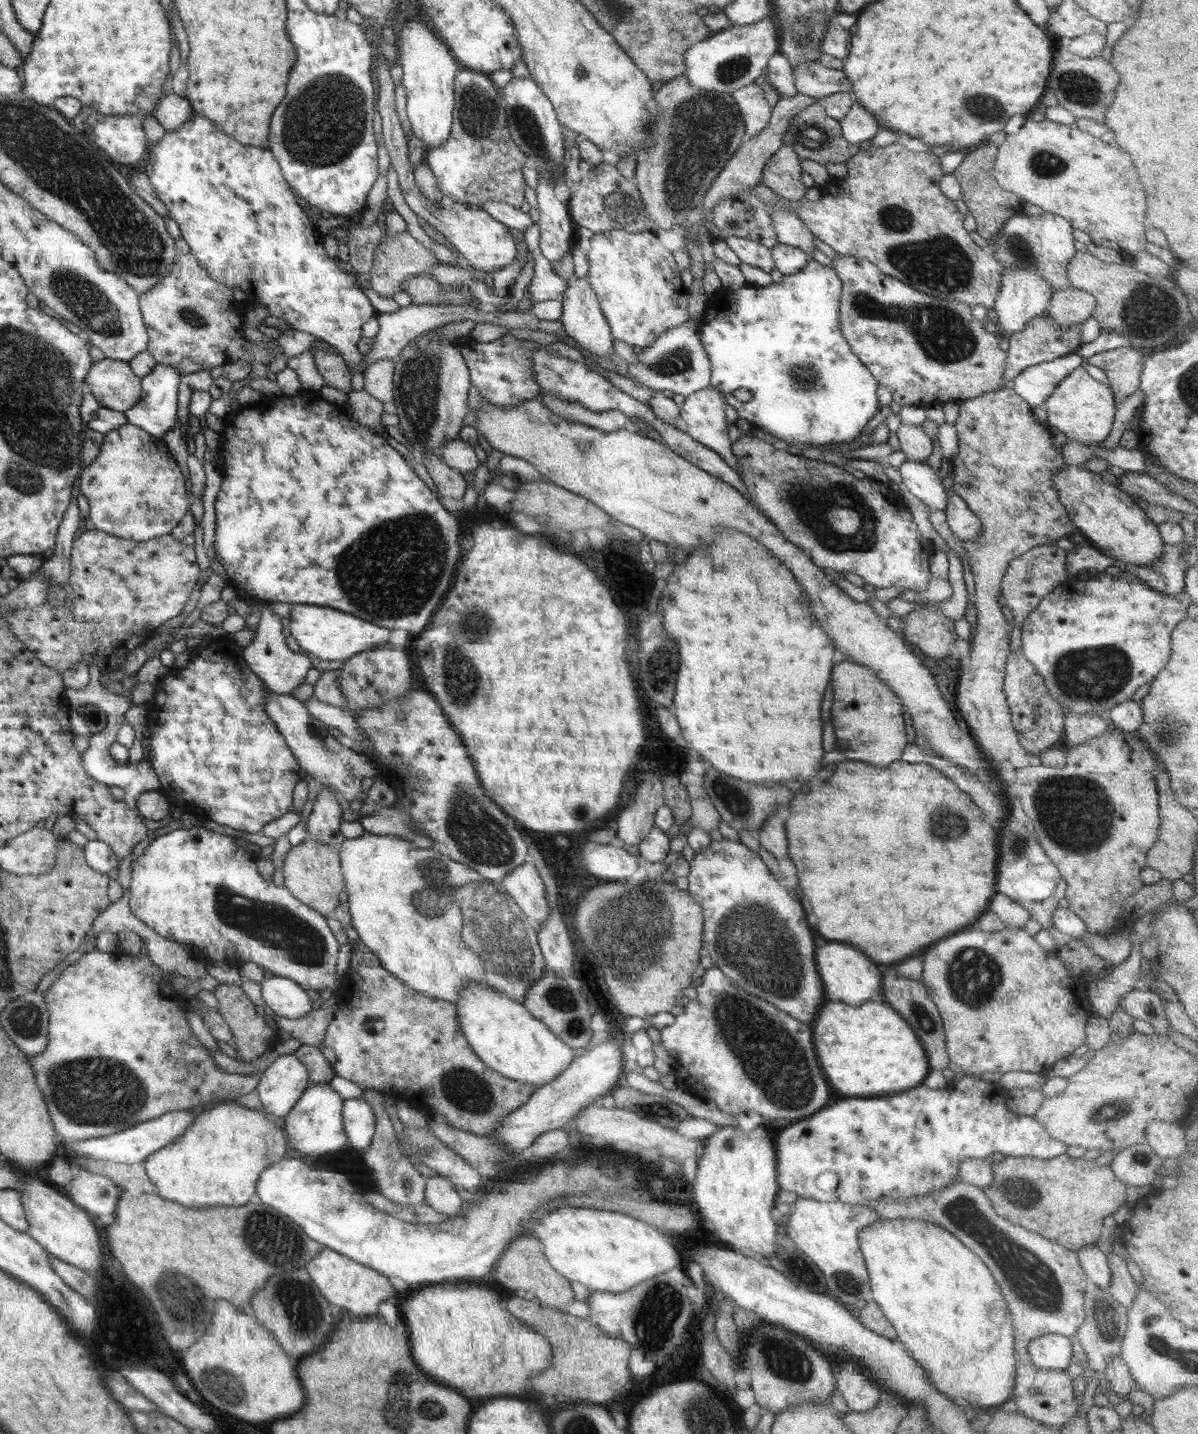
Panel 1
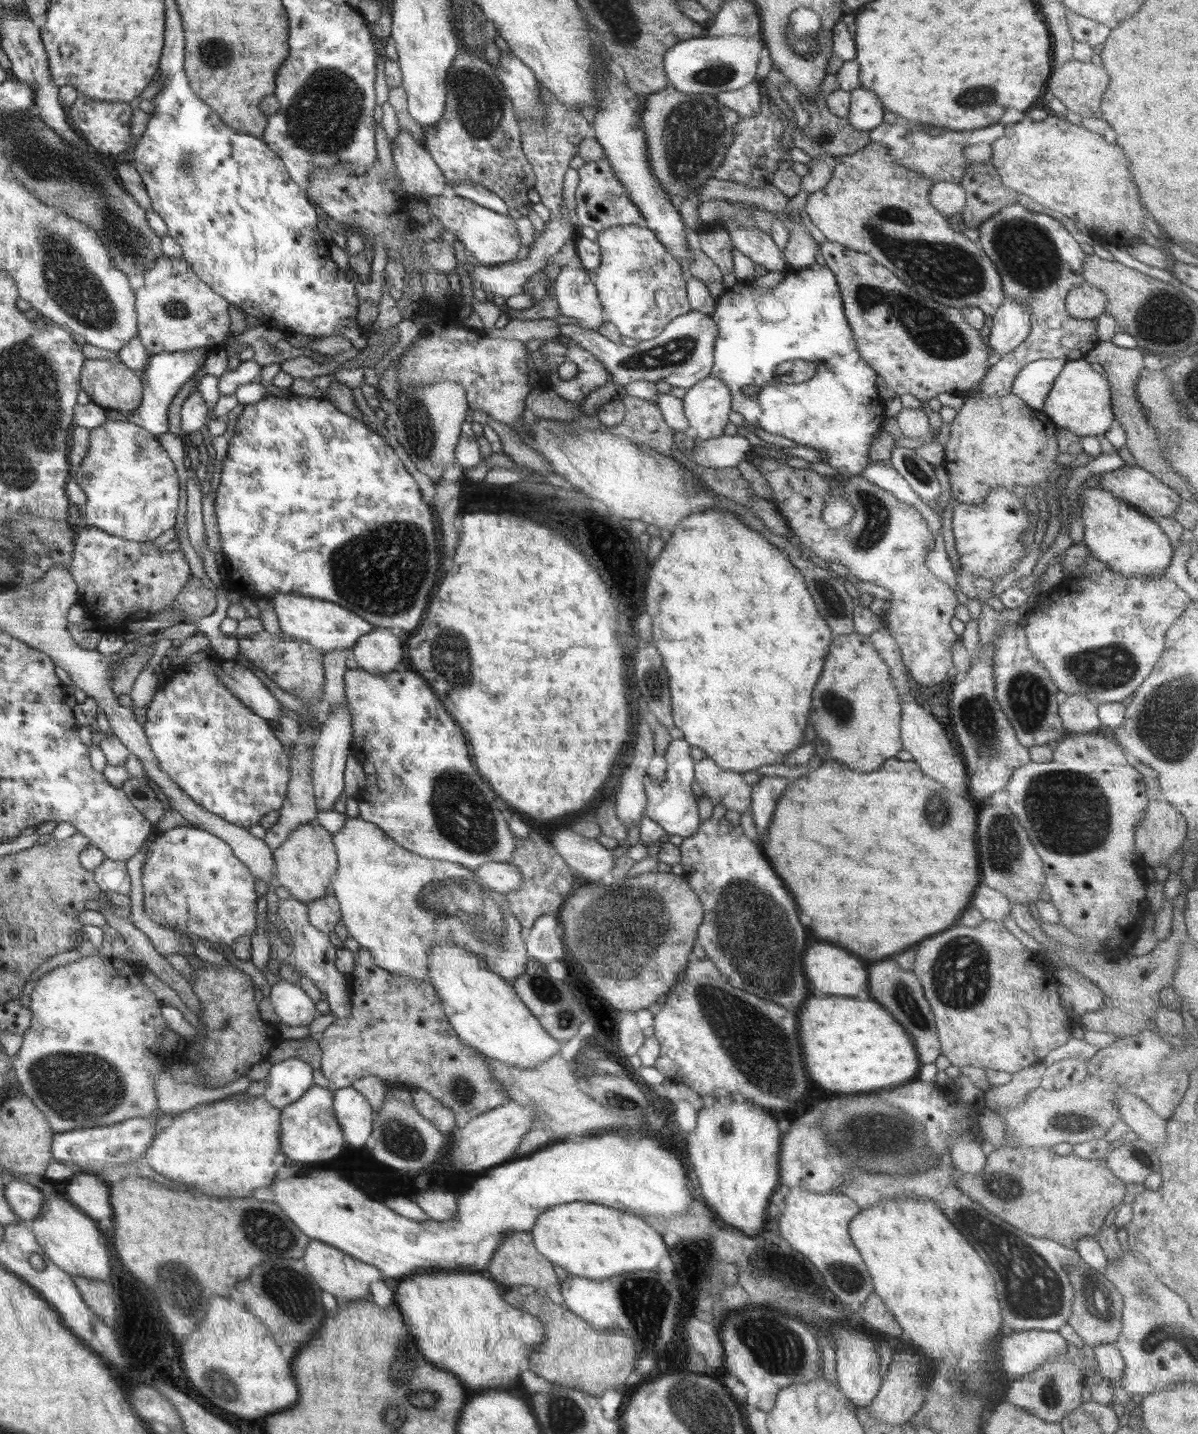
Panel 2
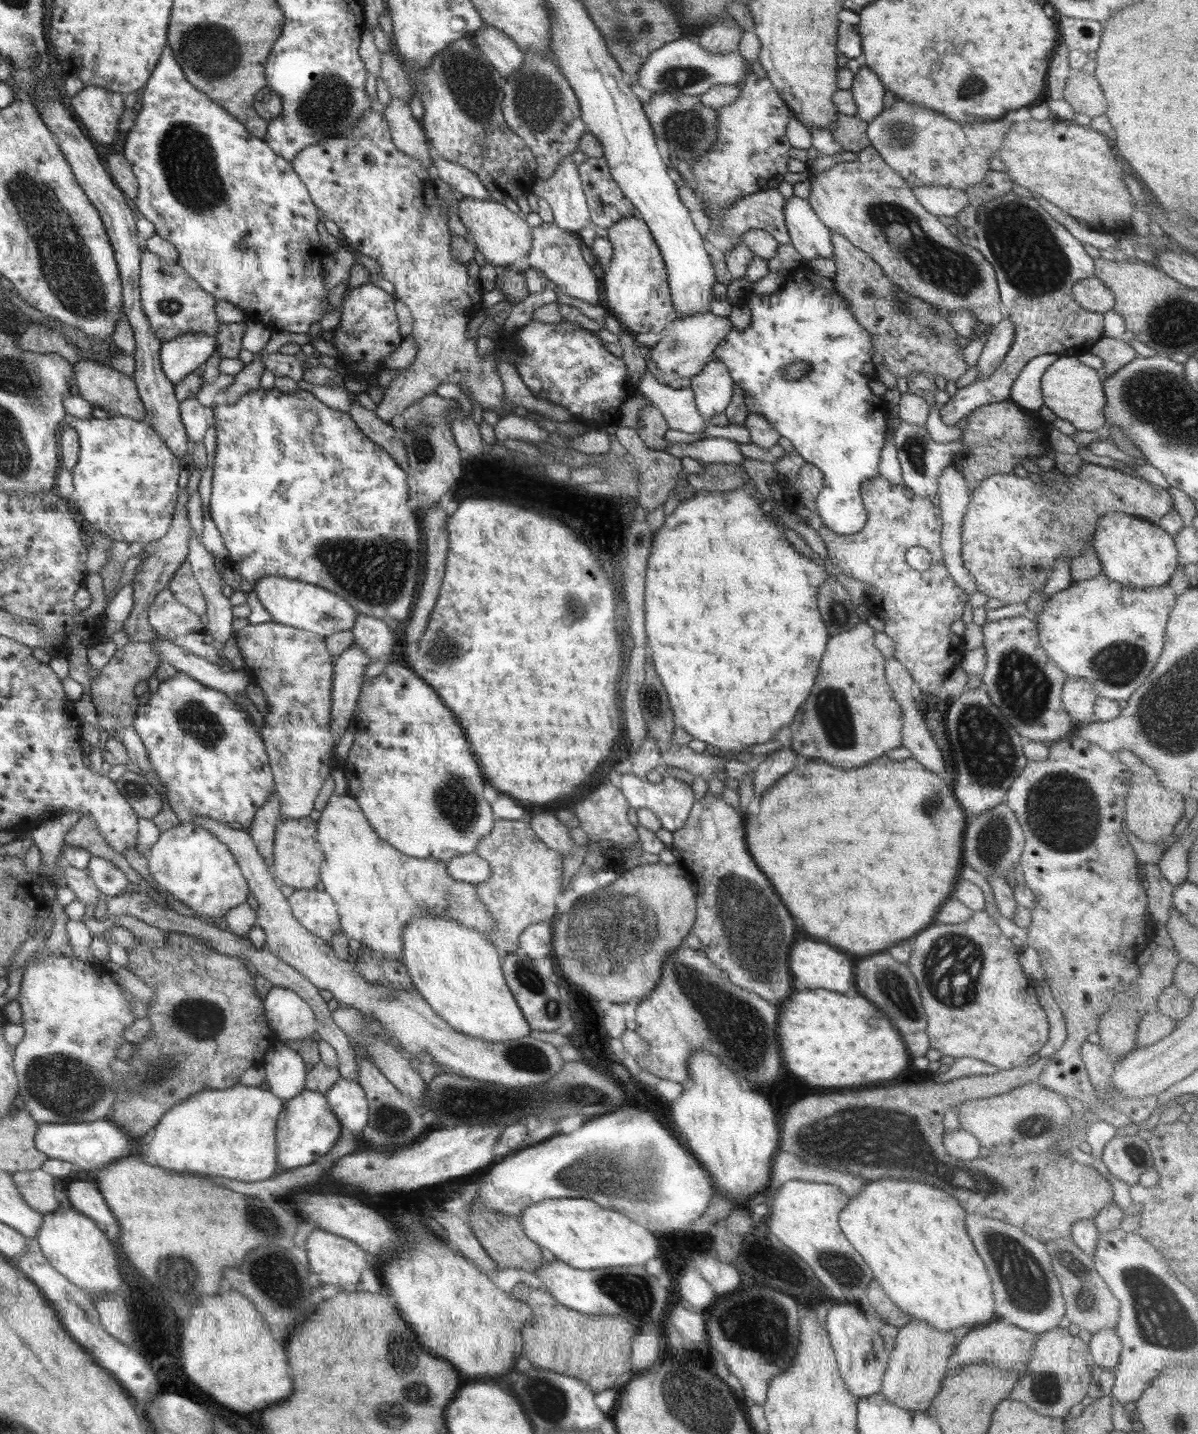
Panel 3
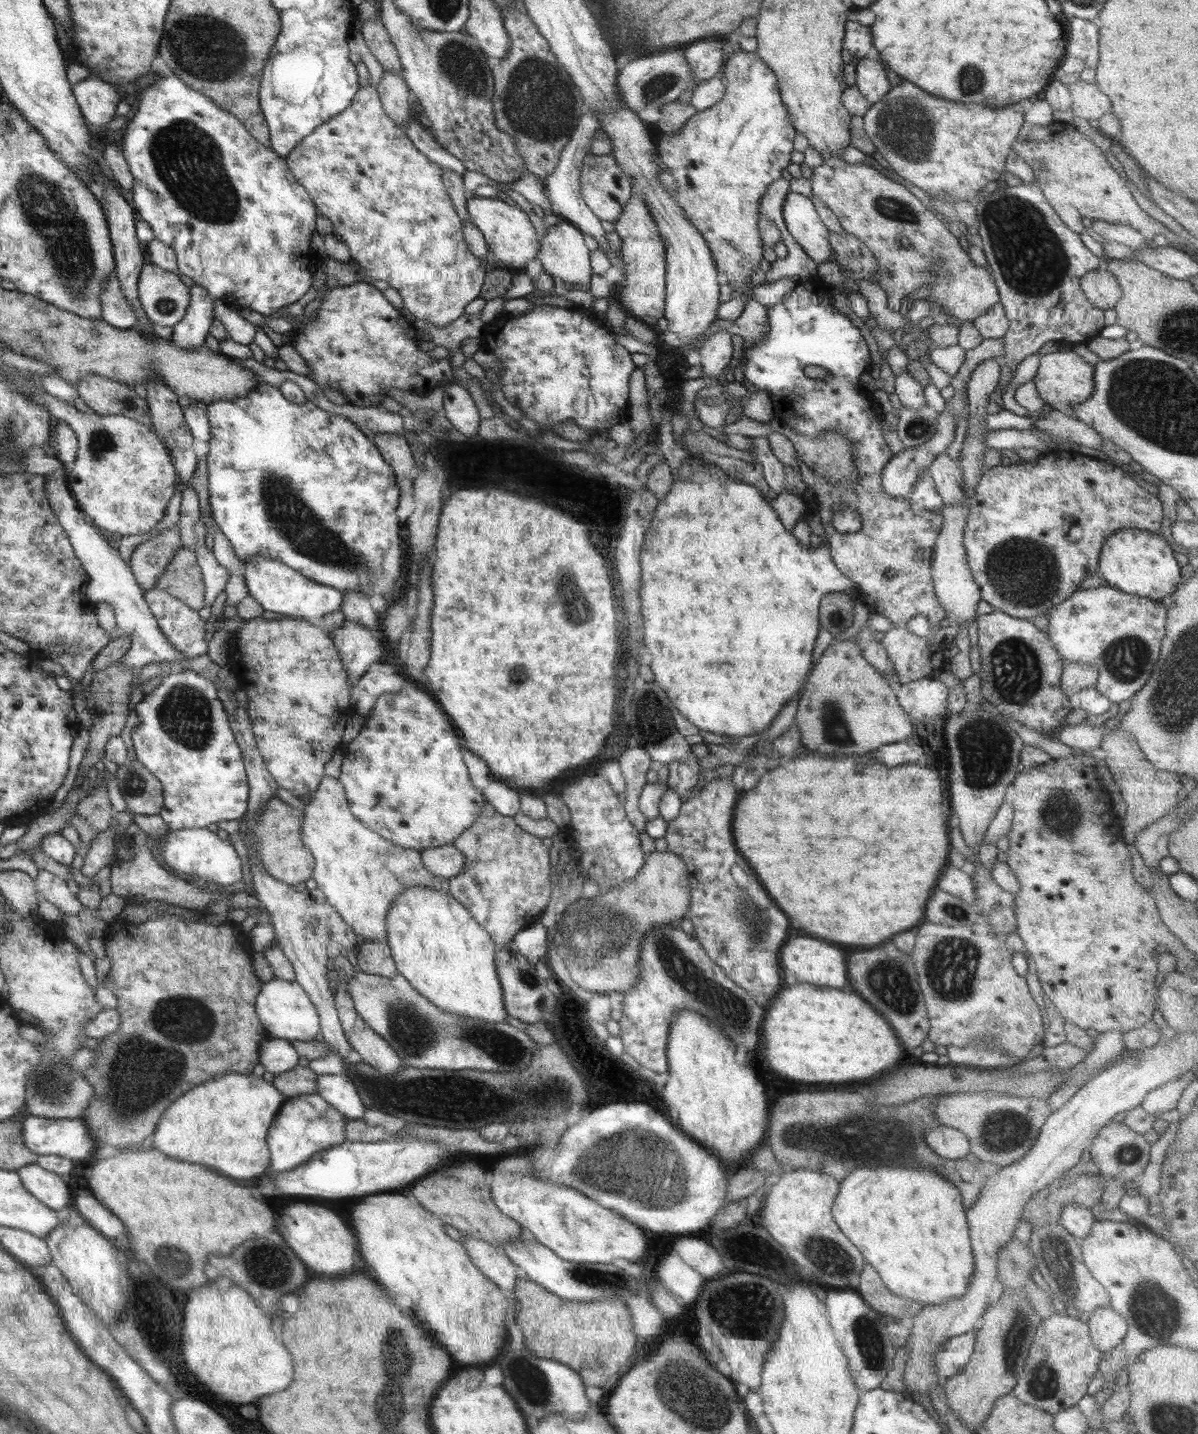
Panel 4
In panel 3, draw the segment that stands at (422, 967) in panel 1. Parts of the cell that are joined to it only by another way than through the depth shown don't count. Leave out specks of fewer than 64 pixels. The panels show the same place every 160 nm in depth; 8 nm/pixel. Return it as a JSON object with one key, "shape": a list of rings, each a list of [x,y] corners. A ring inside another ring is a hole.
{"shape":[[[332,791],[326,806],[320,811],[317,820],[317,844],[325,853],[325,862],[321,868],[320,888],[326,891],[337,906],[341,922],[341,931],[349,939],[354,938],[364,948],[378,952],[390,960],[405,959],[405,924],[418,915],[446,915],[460,924],[480,932],[492,943],[492,932],[495,922],[487,914],[481,897],[477,896],[474,884],[454,880],[448,872],[444,861],[408,856],[401,850],[388,844],[366,820],[361,805],[349,794],[338,794]]]}

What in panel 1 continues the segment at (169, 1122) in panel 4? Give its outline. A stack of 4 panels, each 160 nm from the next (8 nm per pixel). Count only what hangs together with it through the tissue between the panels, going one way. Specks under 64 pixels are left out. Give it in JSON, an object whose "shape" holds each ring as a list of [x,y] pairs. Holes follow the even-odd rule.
{"shape":[[[236,1100],[222,1101],[197,1111],[197,1118],[184,1135],[174,1139],[163,1149],[157,1150],[143,1163],[156,1192],[161,1197],[173,1200],[190,1208],[244,1206],[256,1200],[257,1183],[268,1167],[282,1160],[288,1150],[289,1138],[268,1115],[247,1108]]]}

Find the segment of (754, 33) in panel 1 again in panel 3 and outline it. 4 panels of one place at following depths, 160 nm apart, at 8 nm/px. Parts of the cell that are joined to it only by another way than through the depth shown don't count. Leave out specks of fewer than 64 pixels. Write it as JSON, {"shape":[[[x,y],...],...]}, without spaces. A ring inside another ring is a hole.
{"shape":[[[695,36],[682,38],[666,44],[652,52],[642,64],[639,72],[639,84],[650,90],[651,94],[686,94],[698,96],[712,86],[735,85],[740,82],[750,66],[739,53],[739,50],[726,54],[710,55],[700,47]]]}

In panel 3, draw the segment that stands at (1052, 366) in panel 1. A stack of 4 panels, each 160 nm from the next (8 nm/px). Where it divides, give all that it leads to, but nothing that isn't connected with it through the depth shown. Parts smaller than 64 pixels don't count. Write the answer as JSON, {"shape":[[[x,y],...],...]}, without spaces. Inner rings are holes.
{"shape":[[[1054,353],[1041,354],[1030,360],[1014,381],[1010,399],[1030,411],[1038,411],[1044,406],[1041,378],[1055,360],[1058,360],[1058,354]]]}

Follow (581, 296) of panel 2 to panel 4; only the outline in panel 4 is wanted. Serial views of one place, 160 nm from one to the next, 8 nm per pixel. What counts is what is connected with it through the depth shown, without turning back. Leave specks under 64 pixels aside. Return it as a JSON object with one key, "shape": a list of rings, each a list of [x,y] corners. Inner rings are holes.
{"shape":[[[559,220],[555,225],[546,224],[547,234],[539,241],[538,251],[543,270],[553,277],[561,278],[569,289],[589,290],[591,276],[590,250],[584,243],[584,234],[566,220]]]}

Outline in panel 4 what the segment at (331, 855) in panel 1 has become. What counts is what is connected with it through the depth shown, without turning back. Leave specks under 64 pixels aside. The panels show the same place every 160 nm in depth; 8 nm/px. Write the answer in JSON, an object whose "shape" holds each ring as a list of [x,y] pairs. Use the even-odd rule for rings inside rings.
{"shape":[[[276,796],[264,803],[259,814],[259,821],[253,826],[255,835],[252,835],[252,842],[268,846],[268,848],[256,846],[258,857],[265,866],[266,872],[272,875],[272,878],[290,886],[300,884],[304,880],[308,881],[315,868],[315,857],[306,847],[301,836],[304,816],[305,813]]]}

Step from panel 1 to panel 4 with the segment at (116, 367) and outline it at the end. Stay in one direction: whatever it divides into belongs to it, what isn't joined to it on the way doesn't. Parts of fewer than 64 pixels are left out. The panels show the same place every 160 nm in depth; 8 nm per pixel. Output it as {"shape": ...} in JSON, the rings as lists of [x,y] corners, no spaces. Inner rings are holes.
{"shape":[[[98,375],[85,376],[77,384],[77,396],[100,416],[127,416],[152,428],[149,403],[133,387],[112,380],[111,377]]]}

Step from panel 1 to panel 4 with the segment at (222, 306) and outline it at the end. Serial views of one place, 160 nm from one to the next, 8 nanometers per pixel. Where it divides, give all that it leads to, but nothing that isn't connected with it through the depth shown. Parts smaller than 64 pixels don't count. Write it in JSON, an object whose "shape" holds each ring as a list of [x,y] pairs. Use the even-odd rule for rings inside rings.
{"shape":[[[146,263],[139,274],[139,301],[152,323],[174,327],[192,303],[191,290],[184,290],[180,276],[158,265]]]}

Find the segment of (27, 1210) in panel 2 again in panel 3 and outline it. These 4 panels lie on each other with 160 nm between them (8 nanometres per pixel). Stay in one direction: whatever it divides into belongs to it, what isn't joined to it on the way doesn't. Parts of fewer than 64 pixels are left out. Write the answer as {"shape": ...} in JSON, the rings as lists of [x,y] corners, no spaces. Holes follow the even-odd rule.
{"shape":[[[41,1168],[13,1173],[19,1194],[35,1210],[43,1215],[55,1211],[60,1202],[56,1199],[56,1178]]]}

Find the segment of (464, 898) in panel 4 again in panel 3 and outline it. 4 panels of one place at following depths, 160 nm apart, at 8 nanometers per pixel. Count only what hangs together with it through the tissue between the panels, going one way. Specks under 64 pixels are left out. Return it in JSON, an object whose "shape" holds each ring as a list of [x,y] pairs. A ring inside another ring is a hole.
{"shape":[[[528,818],[520,820],[496,819],[489,835],[483,836],[477,844],[475,852],[480,858],[487,860],[490,865],[490,876],[481,883],[475,884],[477,896],[481,897],[481,903],[485,906],[487,914],[495,922],[492,932],[492,943],[502,954],[519,952],[519,938],[525,932],[525,928],[532,924],[551,922],[556,916],[556,894],[562,886],[562,859],[563,856],[541,841],[536,835]]]}

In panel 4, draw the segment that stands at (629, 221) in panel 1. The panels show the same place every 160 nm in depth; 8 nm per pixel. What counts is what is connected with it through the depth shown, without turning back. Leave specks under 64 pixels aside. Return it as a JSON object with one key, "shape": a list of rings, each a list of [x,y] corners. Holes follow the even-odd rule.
{"shape":[[[588,153],[584,157],[579,176],[579,194],[600,220],[616,221],[633,194],[631,176],[621,169],[612,153],[607,155]]]}

